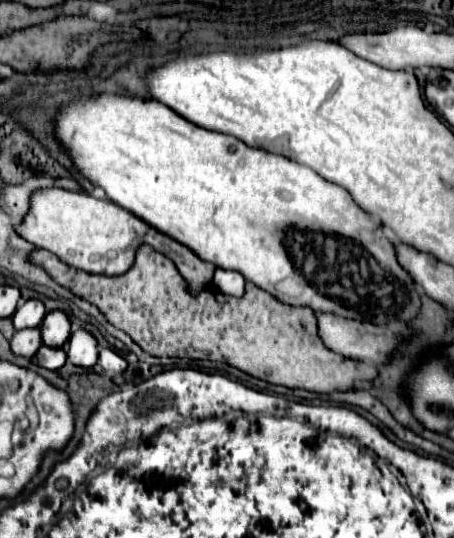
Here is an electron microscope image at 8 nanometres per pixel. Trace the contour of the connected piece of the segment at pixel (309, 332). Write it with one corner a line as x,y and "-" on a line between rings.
140,247
136,255
136,263
130,271
118,277
108,275
92,275
80,269
74,269
62,261
50,251
34,251
32,261
38,261
38,265
44,265
44,269
70,289
74,295
88,299
90,303
98,305
100,311
108,317
108,321
126,331
146,353
154,357
188,357
188,359
210,359
210,361
226,361
228,365
246,371
252,377
264,379
274,385
284,385
290,389
306,389
314,393
344,393
354,391
356,381
368,381
372,383
378,377
376,365
368,365
364,361
346,359
338,353
332,353
318,335
318,323
316,315
310,307
290,307
274,299
270,293
266,293
260,287
254,287
254,283
246,283
246,295
242,299
236,297
224,297
214,287
204,289
200,295
192,297
186,289
184,279
176,271
174,263
168,261
162,253
156,253
150,247

